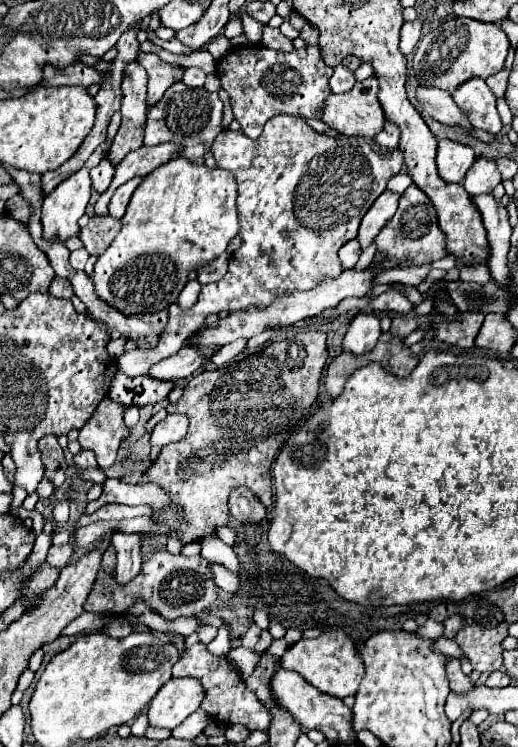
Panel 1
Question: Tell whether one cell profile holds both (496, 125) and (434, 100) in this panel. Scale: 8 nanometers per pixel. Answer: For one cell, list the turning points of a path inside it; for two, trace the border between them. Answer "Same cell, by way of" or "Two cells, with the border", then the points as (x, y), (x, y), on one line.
Two cells, with the border (452, 94), (454, 101), (458, 104), (458, 107), (461, 107), (462, 111), (465, 111), (465, 114), (469, 116), (470, 123), (473, 123), (475, 129)

